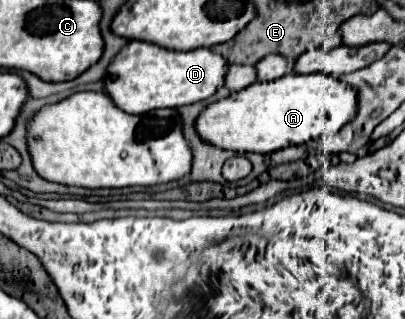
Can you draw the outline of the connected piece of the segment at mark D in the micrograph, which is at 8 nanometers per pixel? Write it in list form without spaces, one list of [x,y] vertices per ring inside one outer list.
[[[130,40],[108,68],[106,90],[114,104],[128,114],[146,114],[158,108],[180,108],[206,100],[224,86],[228,62],[210,48],[188,52],[168,50],[152,42]]]

